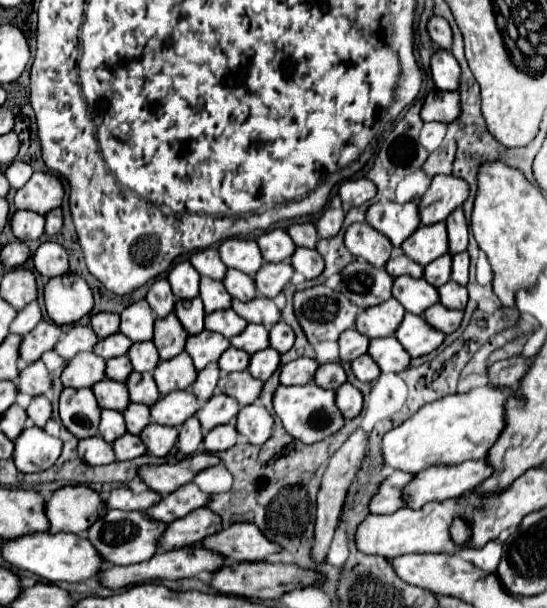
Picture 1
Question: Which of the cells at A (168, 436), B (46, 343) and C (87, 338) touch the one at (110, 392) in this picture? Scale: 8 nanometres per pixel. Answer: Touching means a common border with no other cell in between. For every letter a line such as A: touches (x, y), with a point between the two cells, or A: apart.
A: apart
B: apart
C: apart

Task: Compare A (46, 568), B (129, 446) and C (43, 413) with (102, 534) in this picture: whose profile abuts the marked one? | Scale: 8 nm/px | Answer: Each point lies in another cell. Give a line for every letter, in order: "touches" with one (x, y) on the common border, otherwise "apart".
A: touches (96, 549)
B: apart
C: apart

